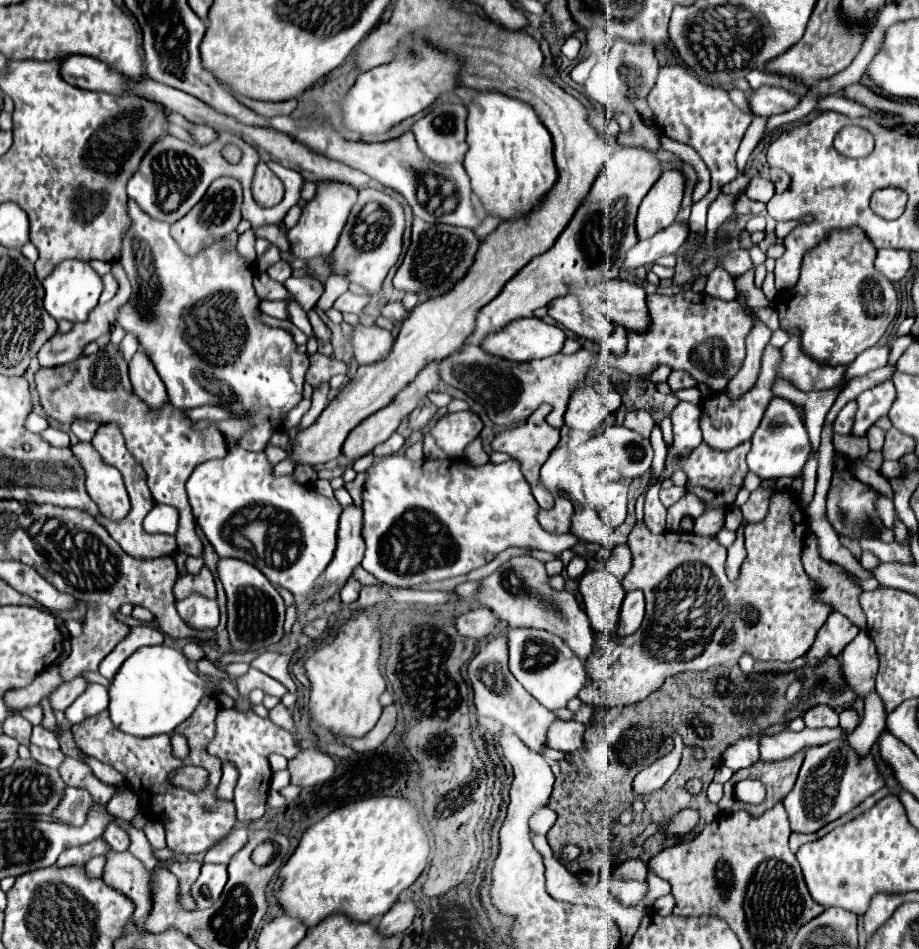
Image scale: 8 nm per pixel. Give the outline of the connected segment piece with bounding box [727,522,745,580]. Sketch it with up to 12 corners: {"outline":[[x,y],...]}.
{"outline":[[743,526],[737,530],[737,540],[729,548],[727,576],[739,578],[745,560]]}

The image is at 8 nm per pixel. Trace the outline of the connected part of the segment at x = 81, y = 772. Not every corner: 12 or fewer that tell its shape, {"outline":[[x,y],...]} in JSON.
{"outline":[[65,758],[59,774],[65,786],[77,786],[93,800],[111,799],[115,788],[91,774],[75,758]]}

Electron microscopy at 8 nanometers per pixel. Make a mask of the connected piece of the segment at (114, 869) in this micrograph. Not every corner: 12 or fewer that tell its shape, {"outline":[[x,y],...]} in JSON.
{"outline":[[107,850],[103,880],[135,904],[151,908],[149,870],[127,850]]}

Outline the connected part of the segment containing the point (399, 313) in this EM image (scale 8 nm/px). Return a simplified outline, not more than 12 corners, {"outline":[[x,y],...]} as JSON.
{"outline":[[401,301],[382,309],[382,315],[401,322],[408,314]]}

